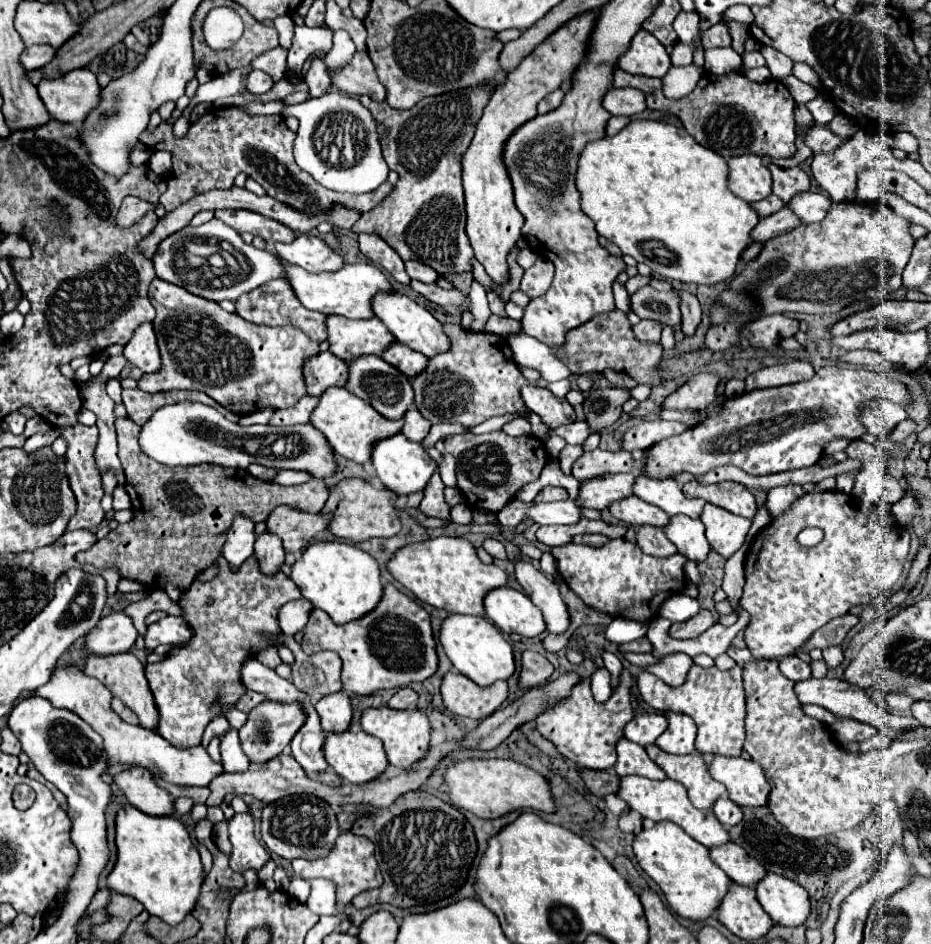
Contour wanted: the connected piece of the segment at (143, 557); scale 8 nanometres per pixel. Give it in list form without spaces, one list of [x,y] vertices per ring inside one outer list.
[[[116,419],[116,431],[118,457],[126,473],[124,487],[132,499],[134,517],[132,521],[124,523],[122,529],[114,529],[102,541],[96,541],[92,549],[76,555],[76,561],[80,565],[92,565],[96,569],[116,567],[120,571],[120,577],[138,581],[146,587],[162,589],[172,583],[178,589],[186,589],[200,575],[200,571],[208,569],[222,553],[226,533],[236,513],[244,513],[258,523],[264,521],[278,505],[290,505],[302,511],[320,513],[328,499],[328,487],[320,479],[284,487],[274,481],[260,479],[246,483],[246,471],[234,467],[166,467],[140,453],[140,425],[136,425],[132,419]]]

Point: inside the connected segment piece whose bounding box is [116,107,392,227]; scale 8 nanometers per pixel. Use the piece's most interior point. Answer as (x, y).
(227, 141)

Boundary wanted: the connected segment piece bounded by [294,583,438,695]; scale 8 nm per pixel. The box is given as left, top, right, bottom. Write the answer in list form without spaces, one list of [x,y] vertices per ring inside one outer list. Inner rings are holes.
[[[390,583],[384,587],[384,595],[382,595],[380,603],[368,615],[364,615],[364,617],[360,617],[352,623],[336,625],[336,623],[332,623],[332,619],[324,611],[314,609],[310,613],[310,619],[308,619],[306,627],[294,637],[296,637],[296,641],[300,643],[300,647],[306,655],[314,655],[314,653],[324,651],[324,649],[338,653],[340,659],[342,659],[342,689],[350,691],[350,693],[356,693],[356,695],[372,695],[372,693],[382,691],[382,689],[400,689],[400,687],[406,687],[414,681],[424,681],[438,667],[436,643],[434,643],[434,637],[432,637],[432,627],[430,627],[428,613],[424,611],[422,605],[418,605],[408,595],[400,593]]]

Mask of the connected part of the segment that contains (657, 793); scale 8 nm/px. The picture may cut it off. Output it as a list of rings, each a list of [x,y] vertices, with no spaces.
[[[620,777],[620,791],[616,793],[620,799],[624,799],[628,803],[630,809],[638,811],[642,817],[648,817],[652,821],[672,821],[676,825],[680,825],[692,839],[696,839],[698,843],[706,845],[706,847],[716,847],[722,843],[730,841],[728,831],[722,827],[722,823],[714,817],[712,811],[700,811],[698,807],[694,807],[686,795],[686,789],[682,783],[672,781],[672,779],[664,779],[664,781],[650,781],[644,777]]]

